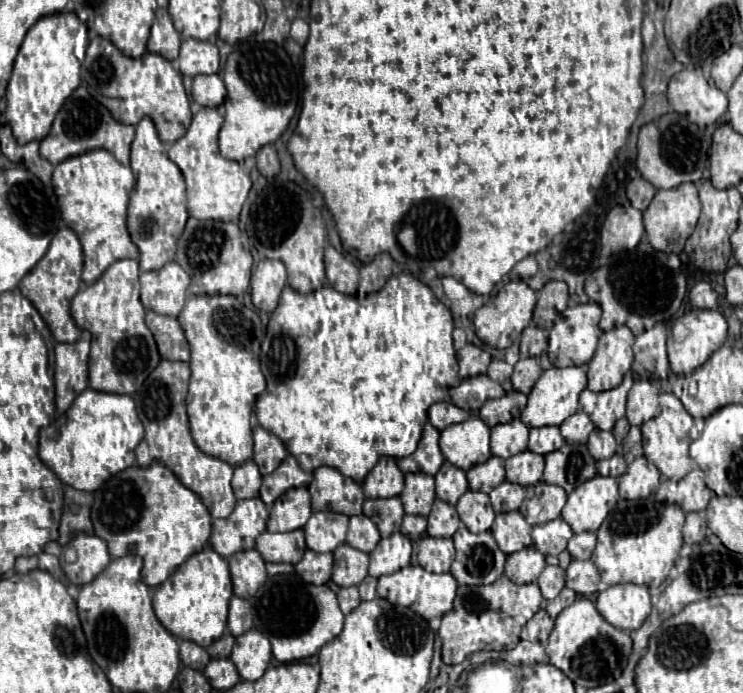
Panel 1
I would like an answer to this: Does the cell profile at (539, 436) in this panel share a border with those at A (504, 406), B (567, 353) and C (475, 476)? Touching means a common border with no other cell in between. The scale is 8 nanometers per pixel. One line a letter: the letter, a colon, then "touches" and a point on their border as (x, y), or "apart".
A: apart
B: apart
C: apart

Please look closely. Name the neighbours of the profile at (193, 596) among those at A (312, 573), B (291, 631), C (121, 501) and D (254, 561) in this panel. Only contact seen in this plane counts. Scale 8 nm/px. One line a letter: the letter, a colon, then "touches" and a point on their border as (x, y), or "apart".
A: apart
B: apart
C: touches (181, 564)
D: touches (230, 576)

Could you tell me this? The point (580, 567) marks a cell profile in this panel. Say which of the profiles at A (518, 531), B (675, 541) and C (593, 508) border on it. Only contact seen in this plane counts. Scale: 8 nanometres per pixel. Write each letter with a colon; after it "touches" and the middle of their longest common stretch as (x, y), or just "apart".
A: apart
B: touches (596, 566)
C: apart

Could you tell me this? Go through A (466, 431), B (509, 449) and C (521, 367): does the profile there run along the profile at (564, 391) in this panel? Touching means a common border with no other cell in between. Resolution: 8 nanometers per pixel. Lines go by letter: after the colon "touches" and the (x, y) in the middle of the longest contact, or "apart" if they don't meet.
A: apart
B: touches (524, 423)
C: touches (534, 383)

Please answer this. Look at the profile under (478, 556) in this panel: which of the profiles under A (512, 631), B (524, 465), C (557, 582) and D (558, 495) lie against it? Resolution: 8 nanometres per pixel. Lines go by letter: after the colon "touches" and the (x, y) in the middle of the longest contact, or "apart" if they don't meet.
A: touches (481, 584)
B: apart
C: apart
D: apart

